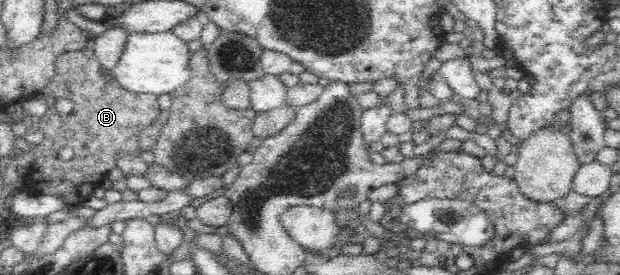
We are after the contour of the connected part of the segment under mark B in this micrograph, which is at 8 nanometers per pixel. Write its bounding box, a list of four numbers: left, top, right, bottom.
[20,49,161,209]

